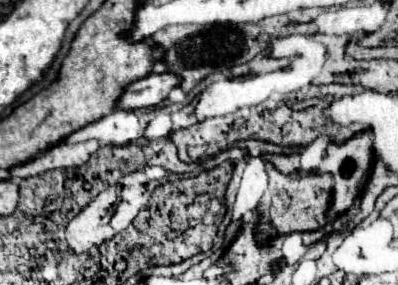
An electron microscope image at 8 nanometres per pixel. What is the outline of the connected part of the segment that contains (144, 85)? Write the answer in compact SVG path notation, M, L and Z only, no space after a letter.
M164 73L164 75L148 75L144 79L138 79L130 83L124 91L124 95L118 101L118 107L122 109L146 109L160 105L168 93L180 85L180 75Z

